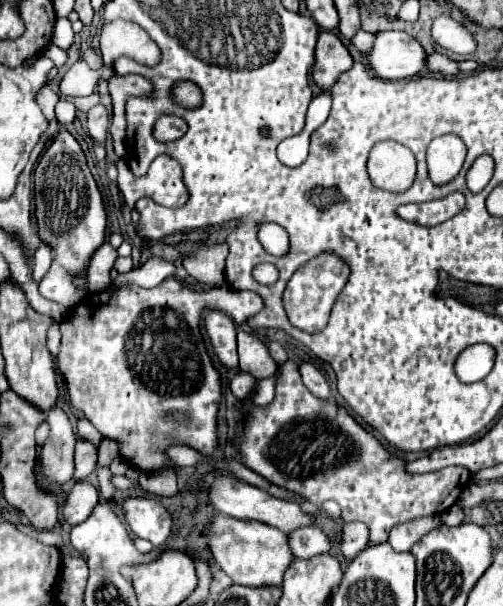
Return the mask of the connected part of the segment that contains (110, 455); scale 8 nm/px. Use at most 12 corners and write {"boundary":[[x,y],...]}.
{"boundary":[[104,439],[98,445],[98,461],[110,465],[118,455],[116,441]]}

